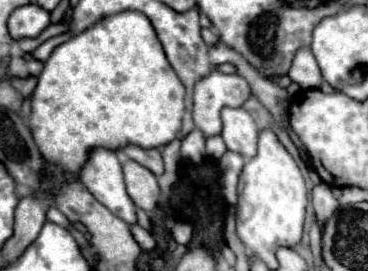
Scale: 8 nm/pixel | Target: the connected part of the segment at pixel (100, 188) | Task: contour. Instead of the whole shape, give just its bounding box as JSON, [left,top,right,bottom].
[80,149,138,225]

